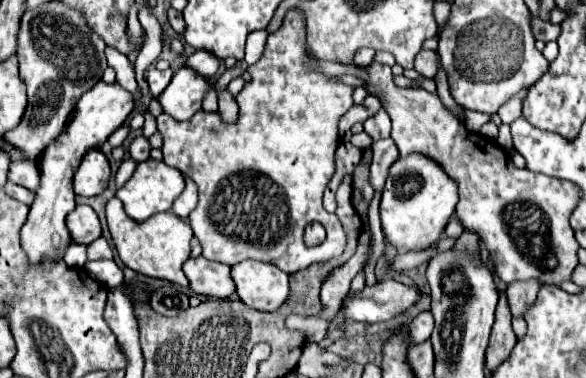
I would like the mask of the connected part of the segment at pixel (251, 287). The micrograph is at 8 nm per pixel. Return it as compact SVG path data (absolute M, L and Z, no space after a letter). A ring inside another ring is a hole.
M244 260L232 266L230 276L240 300L260 312L274 312L286 302L290 292L288 274L274 264Z

